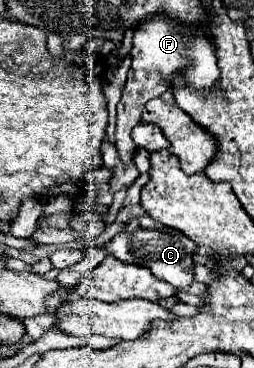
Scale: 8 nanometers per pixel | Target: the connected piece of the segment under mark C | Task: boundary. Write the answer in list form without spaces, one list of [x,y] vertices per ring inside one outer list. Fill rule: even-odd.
[[[141,216],[141,218],[131,218],[127,222],[127,230],[117,234],[111,242],[105,244],[107,252],[111,252],[115,258],[127,264],[139,264],[145,266],[153,272],[155,278],[169,282],[171,286],[179,290],[187,290],[195,276],[193,276],[193,254],[197,252],[197,244],[187,238],[185,234],[169,228],[157,228],[155,220],[151,216]]]

